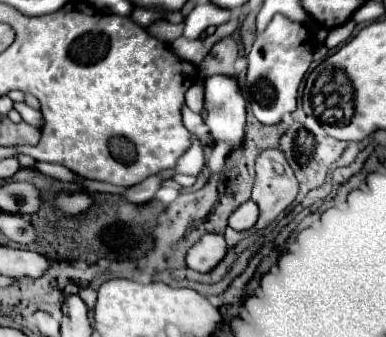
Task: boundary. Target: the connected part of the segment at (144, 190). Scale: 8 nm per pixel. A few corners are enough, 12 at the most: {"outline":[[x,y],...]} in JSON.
{"outline":[[158,175],[126,189],[128,203],[144,205],[154,199],[162,179]]}

